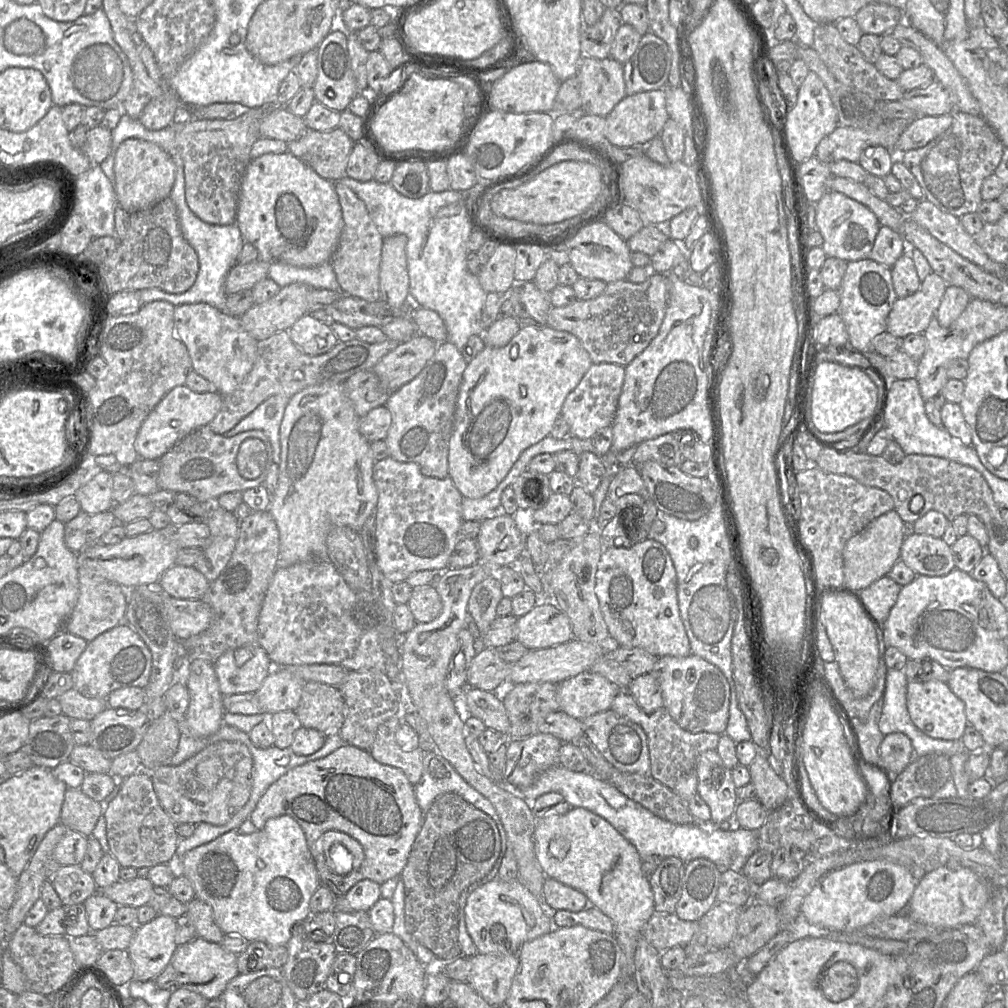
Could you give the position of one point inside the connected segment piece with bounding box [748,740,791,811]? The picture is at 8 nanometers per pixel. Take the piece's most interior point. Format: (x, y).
(772, 791)

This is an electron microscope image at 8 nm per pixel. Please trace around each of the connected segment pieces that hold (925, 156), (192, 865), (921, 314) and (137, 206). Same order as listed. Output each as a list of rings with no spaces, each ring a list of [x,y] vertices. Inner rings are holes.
[[[953,111],[952,113],[953,122],[945,132],[924,147],[906,151],[896,156],[896,159],[900,160],[915,177],[926,200],[933,203],[943,212],[961,217],[967,213],[977,211],[980,203],[983,201],[981,197],[983,180],[994,173],[1002,159],[1005,146],[981,116],[959,111]]]
[[[284,815],[269,819],[262,830],[242,835],[237,830],[188,851],[180,858],[185,875],[191,882],[195,897],[211,906],[215,923],[224,934],[240,935],[250,941],[286,945],[292,928],[310,917],[309,902],[320,880],[305,835],[299,824]]]
[[[932,271],[913,294],[896,299],[887,317],[886,331],[898,338],[923,333],[935,316],[946,287],[945,281]]]
[[[136,138],[124,140],[114,160],[115,193],[118,204],[129,214],[147,209],[167,198],[175,180],[175,164],[159,145]]]

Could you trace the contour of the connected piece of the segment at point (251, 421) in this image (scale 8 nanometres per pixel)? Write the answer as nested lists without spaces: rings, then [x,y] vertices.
[[[281,394],[270,396],[224,435],[232,437],[247,430],[261,430],[270,440],[273,449],[273,462],[279,465],[280,425],[289,399],[288,396]]]

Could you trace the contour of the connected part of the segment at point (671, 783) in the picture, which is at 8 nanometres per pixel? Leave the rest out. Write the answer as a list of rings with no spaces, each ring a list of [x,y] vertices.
[[[627,690],[619,691],[610,709],[638,724],[644,730],[648,740],[650,775],[670,789],[673,789],[683,776],[694,770],[696,761],[703,752],[717,748],[719,734],[692,733],[681,728],[664,706],[651,713],[646,713],[637,705]]]

